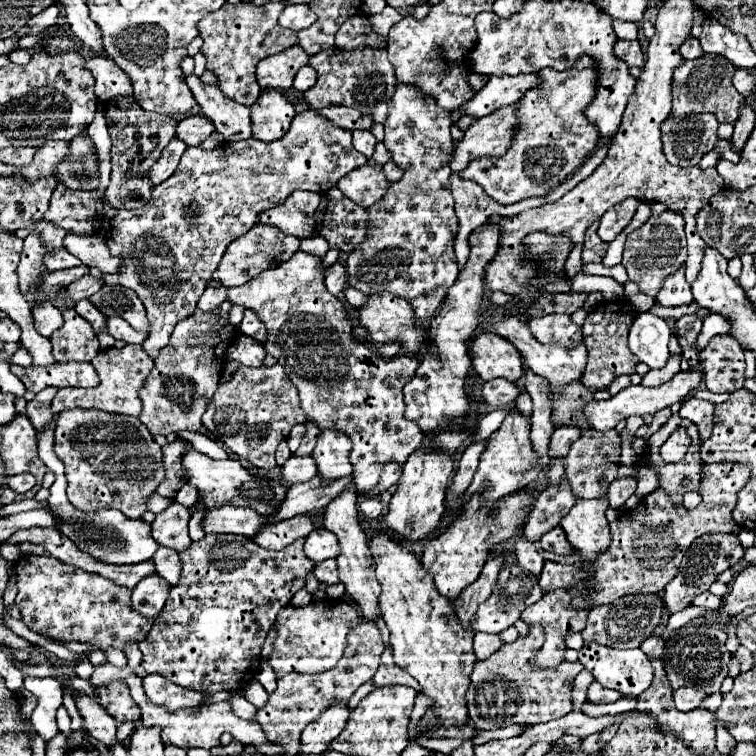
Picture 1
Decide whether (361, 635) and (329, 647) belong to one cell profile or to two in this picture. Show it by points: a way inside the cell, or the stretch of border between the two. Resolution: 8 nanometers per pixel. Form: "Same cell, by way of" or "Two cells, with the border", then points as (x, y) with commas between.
Two cells, with the border (278, 680), (292, 672), (322, 673), (335, 667), (339, 659), (344, 657), (344, 652), (348, 648), (349, 633), (364, 620)

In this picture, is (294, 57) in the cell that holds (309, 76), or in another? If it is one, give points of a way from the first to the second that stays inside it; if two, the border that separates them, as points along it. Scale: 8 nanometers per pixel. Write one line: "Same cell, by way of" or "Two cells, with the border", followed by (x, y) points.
Two cells, with the border (292, 89), (295, 77), (297, 76), (299, 69), (308, 64)

